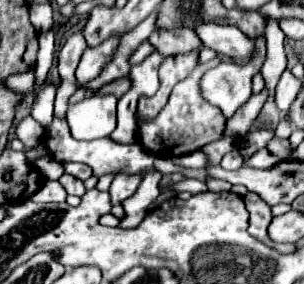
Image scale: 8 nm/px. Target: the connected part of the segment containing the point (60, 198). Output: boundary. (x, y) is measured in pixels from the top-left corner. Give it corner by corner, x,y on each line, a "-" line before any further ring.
46,180
34,194
34,202
64,202
66,200
66,190
60,186
58,180

